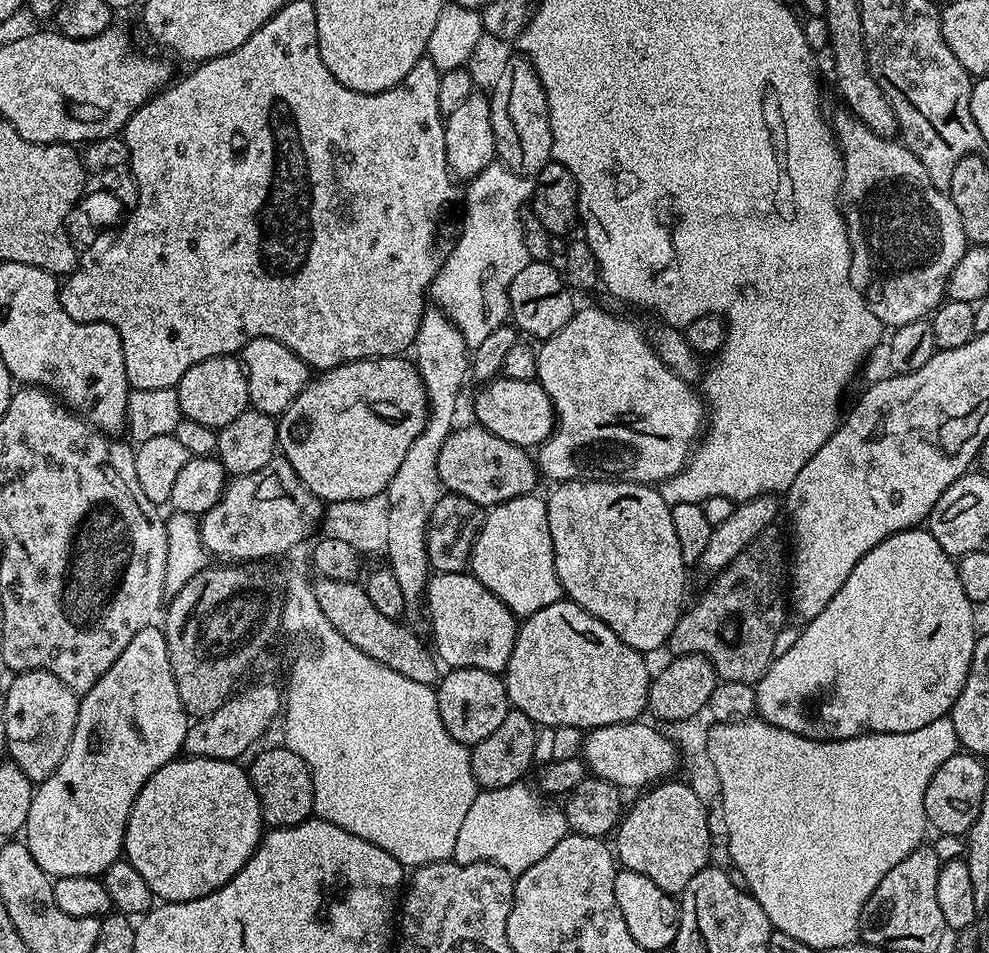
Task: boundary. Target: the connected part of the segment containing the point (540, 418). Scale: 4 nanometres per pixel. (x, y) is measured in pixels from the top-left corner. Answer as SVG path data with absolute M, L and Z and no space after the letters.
M501 375L491 381L476 396L476 420L481 428L506 438L518 446L532 450L547 440L556 427L556 413L552 411L552 399L536 380L515 380Z

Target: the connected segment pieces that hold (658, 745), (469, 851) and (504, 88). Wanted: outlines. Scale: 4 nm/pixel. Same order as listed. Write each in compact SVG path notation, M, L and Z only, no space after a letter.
M633 722L630 724L611 724L610 726L602 726L601 728L591 729L587 733L588 736L584 740L584 752L582 751L582 759L586 765L587 771L591 773L593 777L597 780L608 780L611 784L616 785L617 788L621 790L627 790L627 788L640 788L636 790L644 790L649 786L655 785L657 782L663 781L665 778L671 777L668 776L676 768L676 760L678 761L678 747L675 740L671 735L666 734L663 736L656 728L651 728L650 725L644 724L645 722Z
M527 783L511 784L505 788L486 788L477 791L474 803L462 821L462 827L458 829L458 842L454 842L454 854L452 859L458 864L469 864L479 860L489 860L491 864L497 864L513 874L519 874L530 870L534 862L546 858L558 842L562 842L564 836L569 835L570 829L564 817L563 807L552 804L543 804L541 797L535 791L527 788Z
M509 55L506 68L490 89L490 122L494 126L496 160L508 168L513 177L534 178L552 160L552 135L548 121L548 99L542 82L527 56Z

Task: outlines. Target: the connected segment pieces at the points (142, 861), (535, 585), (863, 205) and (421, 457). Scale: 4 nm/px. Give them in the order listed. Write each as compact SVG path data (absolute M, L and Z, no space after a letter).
M190 756L171 760L142 786L126 822L123 855L146 878L153 897L164 902L202 898L230 882L260 844L260 798L247 771L234 760Z
M529 494L495 505L485 515L478 538L472 543L470 571L517 618L532 616L562 599L564 587L554 566L547 503L536 494Z
M847 110L839 111L834 113L833 116L831 113L830 127L835 135L836 143L840 145L844 158L844 173L842 174L842 186L840 187L840 206L844 214L844 225L848 228L848 241L852 247L850 278L852 279L852 285L860 289L860 294L868 303L870 311L880 319L881 325L888 327L889 324L889 329L895 330L906 326L906 322L925 319L925 317L940 307L948 291L950 270L954 270L954 266L958 266L958 258L962 258L964 249L969 247L970 241L964 236L962 218L958 214L954 202L948 197L947 191L936 188L934 182L930 182L930 174L926 174L926 166L922 166L922 162L918 162L916 155L904 143L896 138L874 134L874 130L870 130L870 126L866 126L857 116L853 116L851 112Z
M430 306L425 309L422 322L419 324L418 334L412 347L412 354L419 374L423 378L424 389L427 390L428 416L422 434L414 440L413 445L410 446L409 453L403 458L401 465L398 466L397 473L394 474L394 478L388 484L387 496L390 504L390 517L388 540L384 552L385 555L388 554L387 565L394 574L394 578L397 579L398 586L401 587L405 617L411 625L416 626L416 623L419 620L421 623L422 620L424 592L432 572L429 554L426 550L425 535L428 533L430 514L433 513L434 506L440 500L444 488L438 474L438 456L442 452L445 438L454 430L456 424L454 420L458 410L460 390L464 380L467 381L470 370L470 350L465 339L462 338L461 332L454 326L452 320L439 307Z

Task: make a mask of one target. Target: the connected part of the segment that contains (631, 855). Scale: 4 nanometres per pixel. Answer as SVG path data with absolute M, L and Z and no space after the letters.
M660 782L655 786L649 787L647 791L636 800L636 805L632 809L623 813L622 819L615 829L614 837L616 836L616 844L614 843L614 856L618 861L621 869L629 872L637 872L638 874L646 874L646 878L650 878L650 882L654 882L654 886L662 886L662 890L673 894L679 894L684 891L684 887L690 882L690 878L694 878L694 874L698 874L698 870L709 867L710 861L708 860L712 856L712 828L708 825L708 812L709 809L706 807L702 799L698 798L697 794L694 794L694 790L688 782L682 782L682 784L668 784L672 782Z

